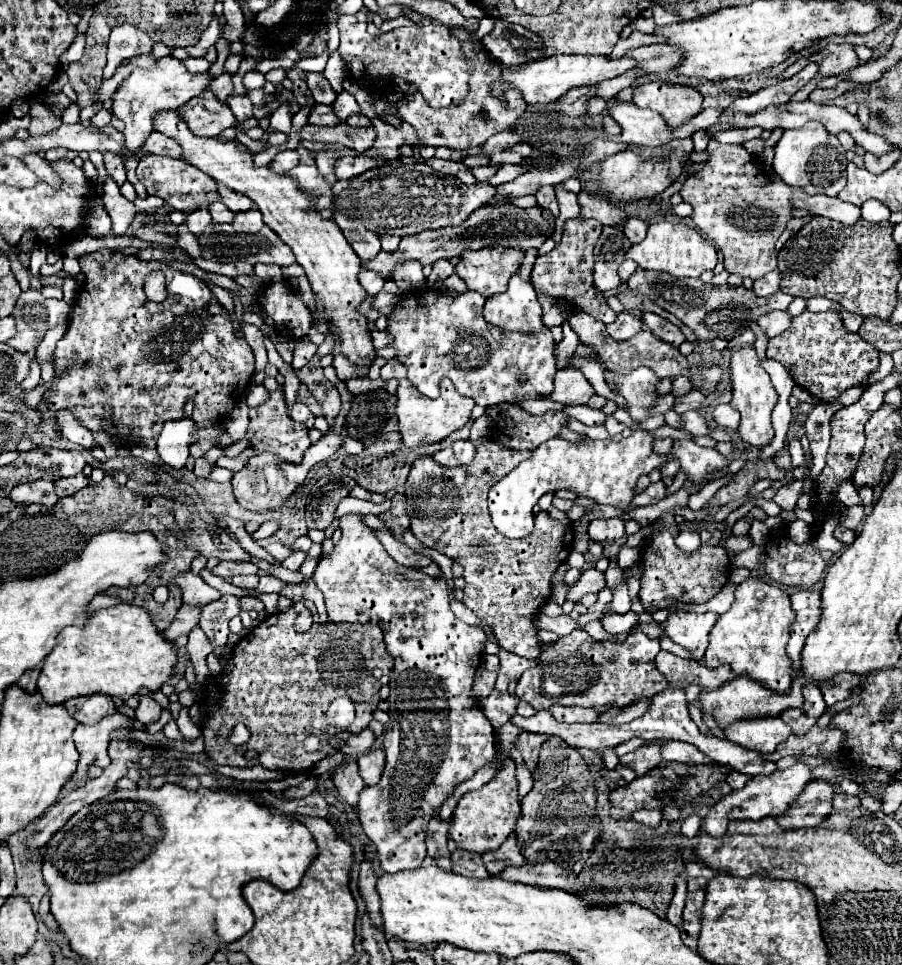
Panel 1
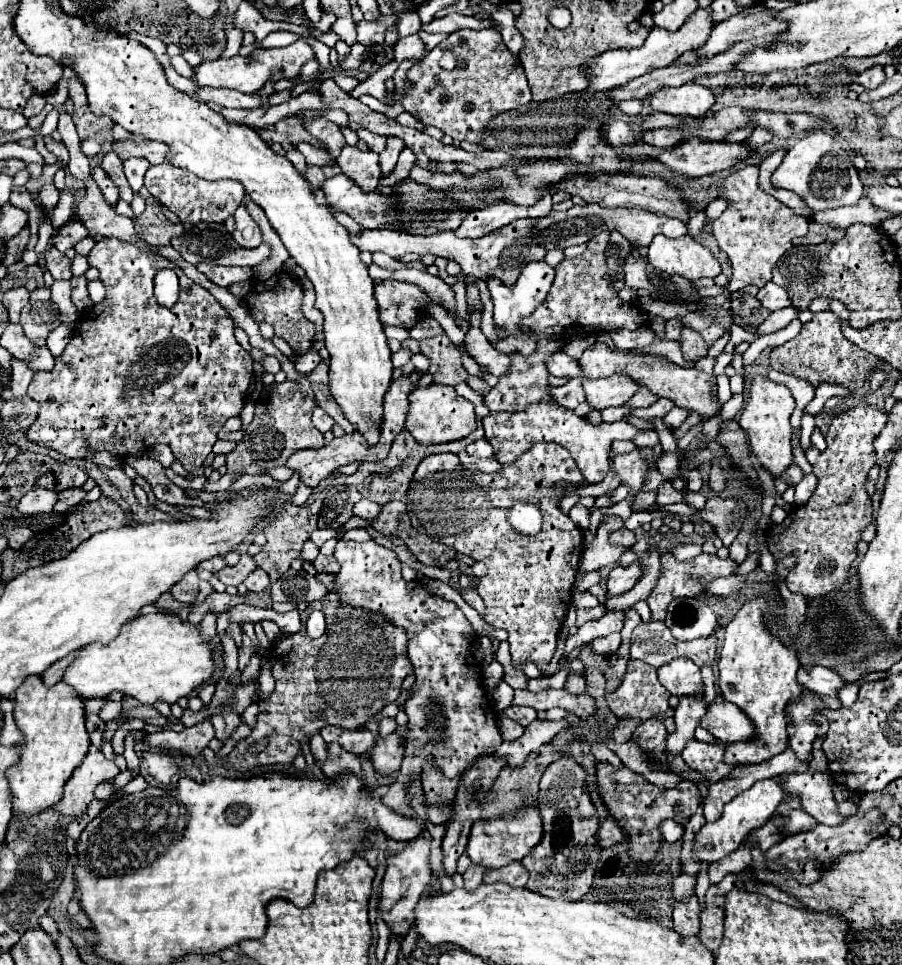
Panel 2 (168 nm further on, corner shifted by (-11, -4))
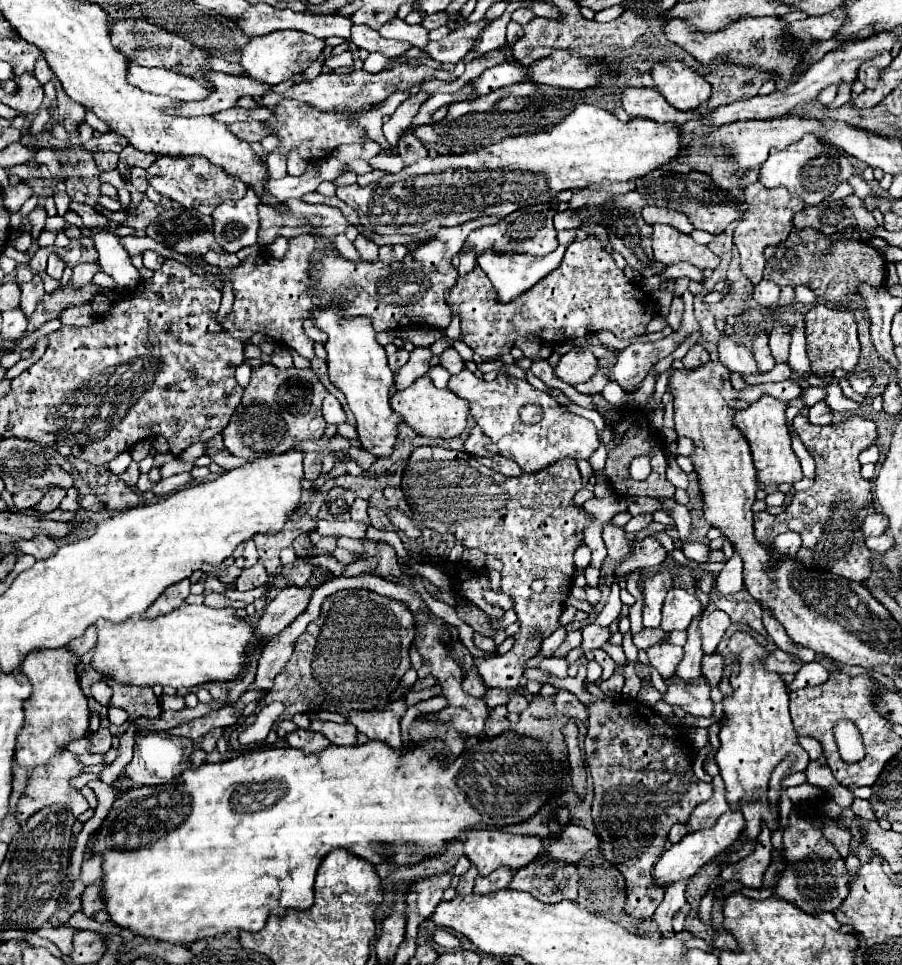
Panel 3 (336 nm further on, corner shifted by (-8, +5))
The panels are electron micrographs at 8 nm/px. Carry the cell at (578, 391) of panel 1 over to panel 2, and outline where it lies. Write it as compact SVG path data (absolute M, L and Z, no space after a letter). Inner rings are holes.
M614 374L610 378L598 380L584 378L582 388L586 390L586 402L596 410L604 410L608 406L622 406L640 386L628 376Z

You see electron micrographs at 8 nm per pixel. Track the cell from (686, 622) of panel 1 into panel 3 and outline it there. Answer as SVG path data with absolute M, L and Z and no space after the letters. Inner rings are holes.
M673 587L667 591L665 603L663 603L663 621L661 629L663 631L685 631L687 625L695 615L699 615L701 603L697 597L685 589Z

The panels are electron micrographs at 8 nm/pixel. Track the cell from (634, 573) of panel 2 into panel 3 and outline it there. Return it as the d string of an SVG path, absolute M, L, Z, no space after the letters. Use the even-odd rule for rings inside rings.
M649 535L645 539L641 539L641 547L637 547L629 559L625 559L619 567L617 567L617 573L633 573L637 567L641 569L649 569L649 567L655 567L659 563L663 563L667 557L667 551L665 547L657 541L657 537Z

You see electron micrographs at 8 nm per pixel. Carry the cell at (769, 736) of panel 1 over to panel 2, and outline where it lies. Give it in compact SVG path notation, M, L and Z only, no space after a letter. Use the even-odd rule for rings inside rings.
M720 696L708 706L702 726L718 740L724 742L748 742L756 736L756 726L738 710L738 706L722 700Z

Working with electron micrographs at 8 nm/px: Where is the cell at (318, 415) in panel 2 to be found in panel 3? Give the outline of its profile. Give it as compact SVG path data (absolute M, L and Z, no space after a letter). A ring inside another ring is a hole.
M327 395L325 401L323 401L323 417L327 423L345 423L345 411L341 409L341 403L333 397L333 395Z

